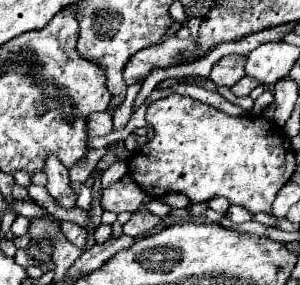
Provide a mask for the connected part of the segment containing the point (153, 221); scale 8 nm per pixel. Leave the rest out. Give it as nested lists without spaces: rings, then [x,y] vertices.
[[[146,196],[144,202],[140,204],[140,208],[136,212],[132,212],[132,218],[124,224],[124,232],[126,234],[130,234],[134,238],[140,238],[140,236],[144,236],[144,234],[140,234],[142,228],[146,228],[146,232],[150,232],[156,224],[161,222],[161,217],[150,214],[146,210],[146,204],[150,204],[150,202],[152,202],[152,196]]]

